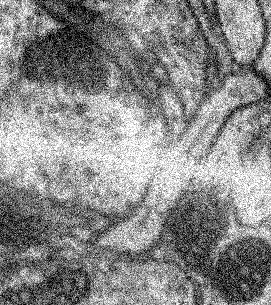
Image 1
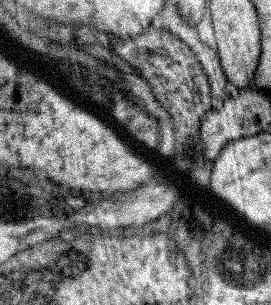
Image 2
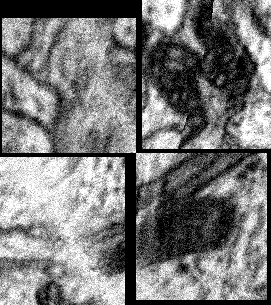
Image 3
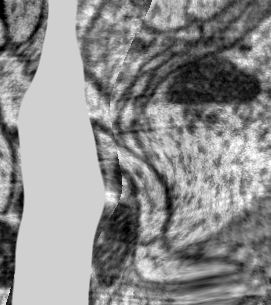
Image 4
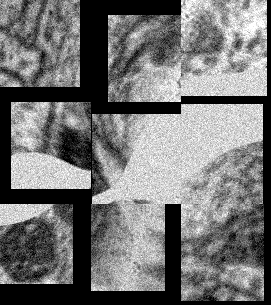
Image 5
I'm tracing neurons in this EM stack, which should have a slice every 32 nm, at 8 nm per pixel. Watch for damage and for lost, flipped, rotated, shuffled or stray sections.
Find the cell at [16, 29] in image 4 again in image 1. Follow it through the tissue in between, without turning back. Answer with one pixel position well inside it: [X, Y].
[238, 12]

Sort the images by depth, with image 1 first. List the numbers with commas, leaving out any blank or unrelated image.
1, 4, 2, 5, 3

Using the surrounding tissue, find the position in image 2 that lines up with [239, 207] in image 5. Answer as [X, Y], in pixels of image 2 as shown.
[45, 170]

